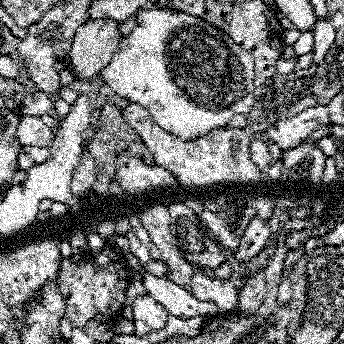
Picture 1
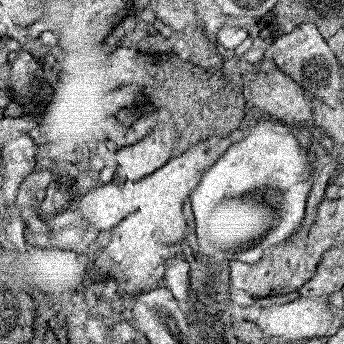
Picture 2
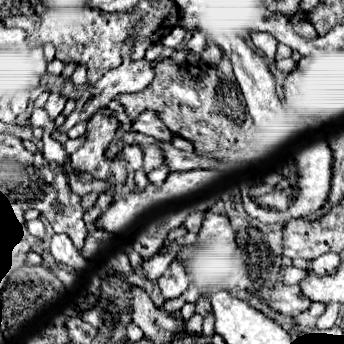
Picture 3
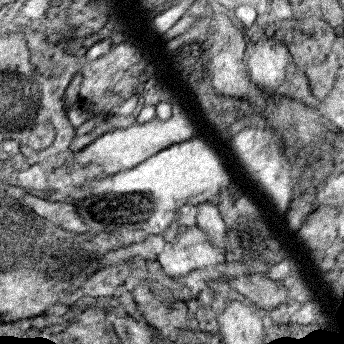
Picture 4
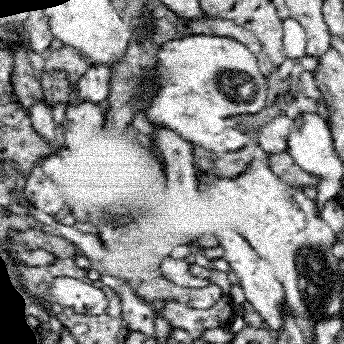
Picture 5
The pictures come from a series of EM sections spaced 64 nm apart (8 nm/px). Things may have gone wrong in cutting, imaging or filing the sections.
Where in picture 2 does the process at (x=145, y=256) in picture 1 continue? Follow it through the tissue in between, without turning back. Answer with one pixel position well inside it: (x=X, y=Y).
(x=39, y=133)

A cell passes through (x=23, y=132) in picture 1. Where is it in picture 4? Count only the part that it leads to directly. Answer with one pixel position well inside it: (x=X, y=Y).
(x=247, y=16)

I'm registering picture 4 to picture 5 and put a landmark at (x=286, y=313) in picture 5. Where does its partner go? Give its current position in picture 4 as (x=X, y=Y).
(x=79, y=178)

